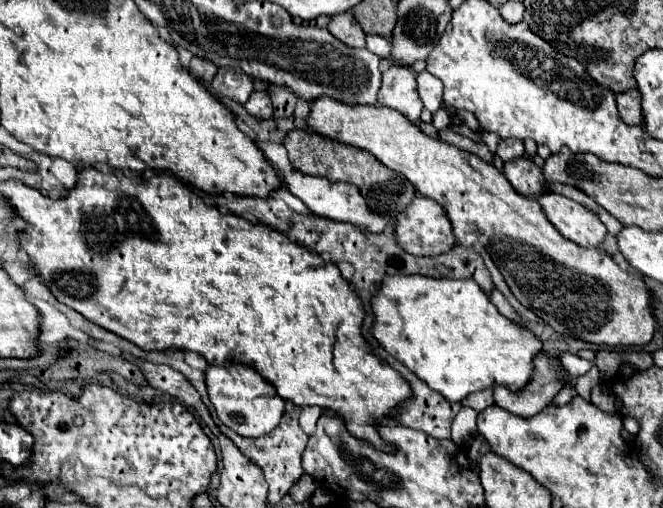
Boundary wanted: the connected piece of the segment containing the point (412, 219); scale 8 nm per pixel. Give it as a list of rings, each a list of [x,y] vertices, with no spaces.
[[[417,194],[413,198],[413,202],[399,214],[399,220],[397,220],[397,242],[409,254],[415,254],[415,256],[437,256],[437,254],[443,254],[443,252],[453,248],[455,234],[453,234],[453,226],[449,222],[443,206],[439,206],[439,202],[423,196],[423,194]]]

